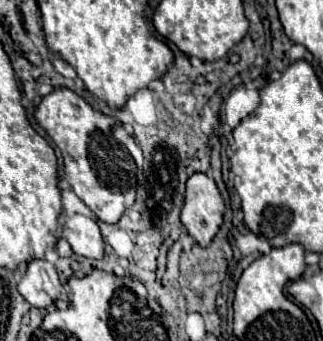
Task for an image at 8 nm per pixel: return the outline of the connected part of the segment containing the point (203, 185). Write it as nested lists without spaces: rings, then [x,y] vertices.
[[[196,173],[186,183],[186,201],[182,209],[182,223],[190,237],[208,247],[220,231],[224,219],[224,199],[212,177]]]

